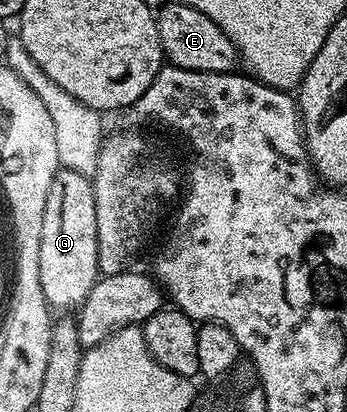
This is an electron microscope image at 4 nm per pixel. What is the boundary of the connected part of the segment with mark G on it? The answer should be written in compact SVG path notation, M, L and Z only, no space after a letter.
M67 170L57 172L54 182L50 182L50 194L46 194L46 214L42 214L42 242L39 255L41 263L42 293L49 308L60 314L68 314L79 309L86 294L96 284L98 266L98 214L96 213L96 189L93 181L81 173Z

